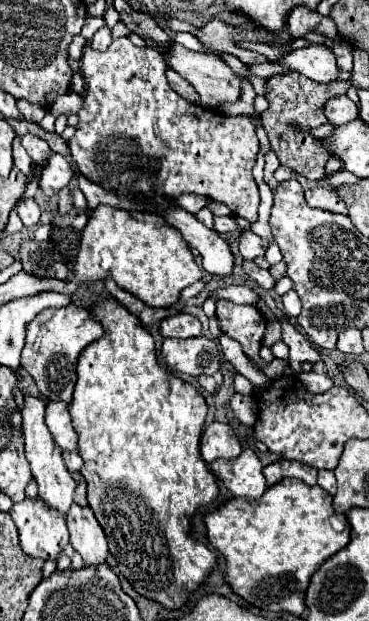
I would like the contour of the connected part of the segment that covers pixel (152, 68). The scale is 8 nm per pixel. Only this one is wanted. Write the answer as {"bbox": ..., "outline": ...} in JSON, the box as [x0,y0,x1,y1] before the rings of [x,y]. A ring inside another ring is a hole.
{"bbox":[68,37,260,223],"outline":[[[120,37],[120,39],[114,39],[112,45],[100,53],[96,49],[92,49],[90,45],[84,47],[84,55],[82,55],[82,61],[80,61],[80,73],[86,81],[84,85],[84,103],[78,111],[78,125],[76,125],[76,135],[68,141],[68,147],[72,151],[72,157],[74,161],[78,163],[80,167],[80,173],[108,189],[108,191],[116,191],[120,195],[146,195],[146,197],[156,197],[156,195],[166,195],[166,197],[178,197],[182,193],[196,193],[196,195],[204,195],[208,199],[214,199],[214,201],[220,201],[224,203],[234,215],[238,217],[244,217],[246,221],[250,223],[256,223],[258,221],[258,205],[260,205],[260,195],[258,195],[258,185],[252,177],[252,165],[256,161],[256,153],[258,153],[258,137],[256,137],[256,129],[252,125],[252,121],[246,117],[246,115],[238,115],[238,117],[228,117],[228,115],[220,115],[220,113],[214,113],[210,109],[204,109],[204,107],[194,107],[192,103],[188,103],[186,99],[182,99],[180,95],[176,95],[170,87],[168,87],[168,81],[166,81],[166,75],[164,75],[164,67],[166,67],[166,61],[164,57],[152,49],[152,47],[136,47],[130,43],[128,37]]]}

